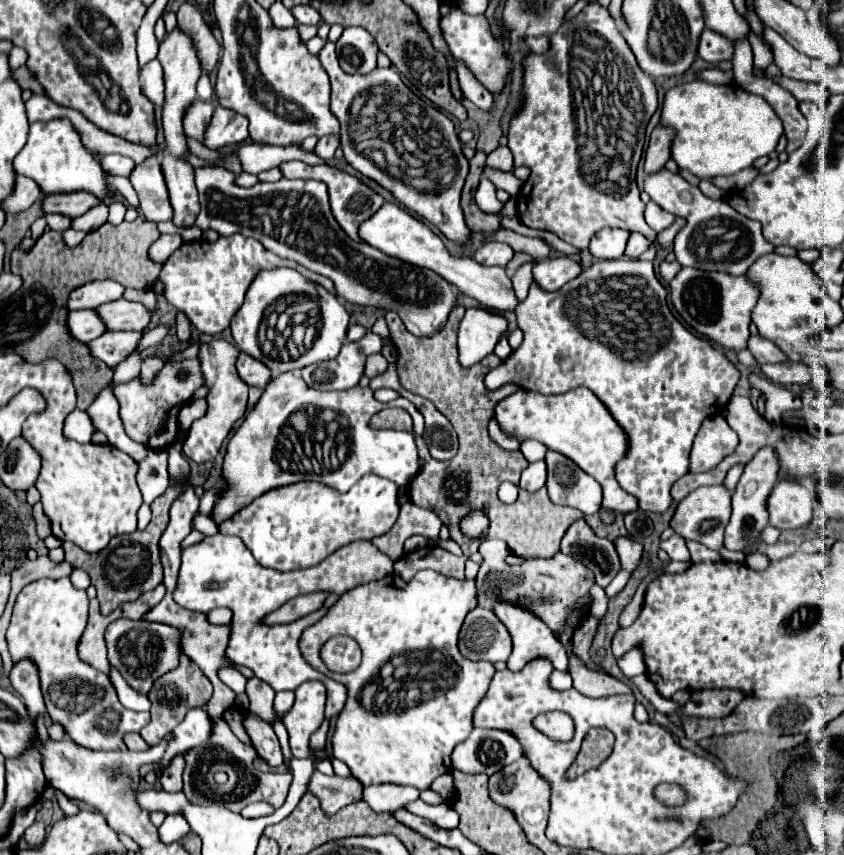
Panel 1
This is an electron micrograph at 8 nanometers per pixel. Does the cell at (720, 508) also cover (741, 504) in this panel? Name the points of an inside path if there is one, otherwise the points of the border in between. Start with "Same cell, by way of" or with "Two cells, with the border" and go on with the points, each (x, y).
Two cells, with the border (733, 491), (731, 501), (732, 513), (729, 524), (725, 529), (723, 545), (726, 550), (744, 553)

